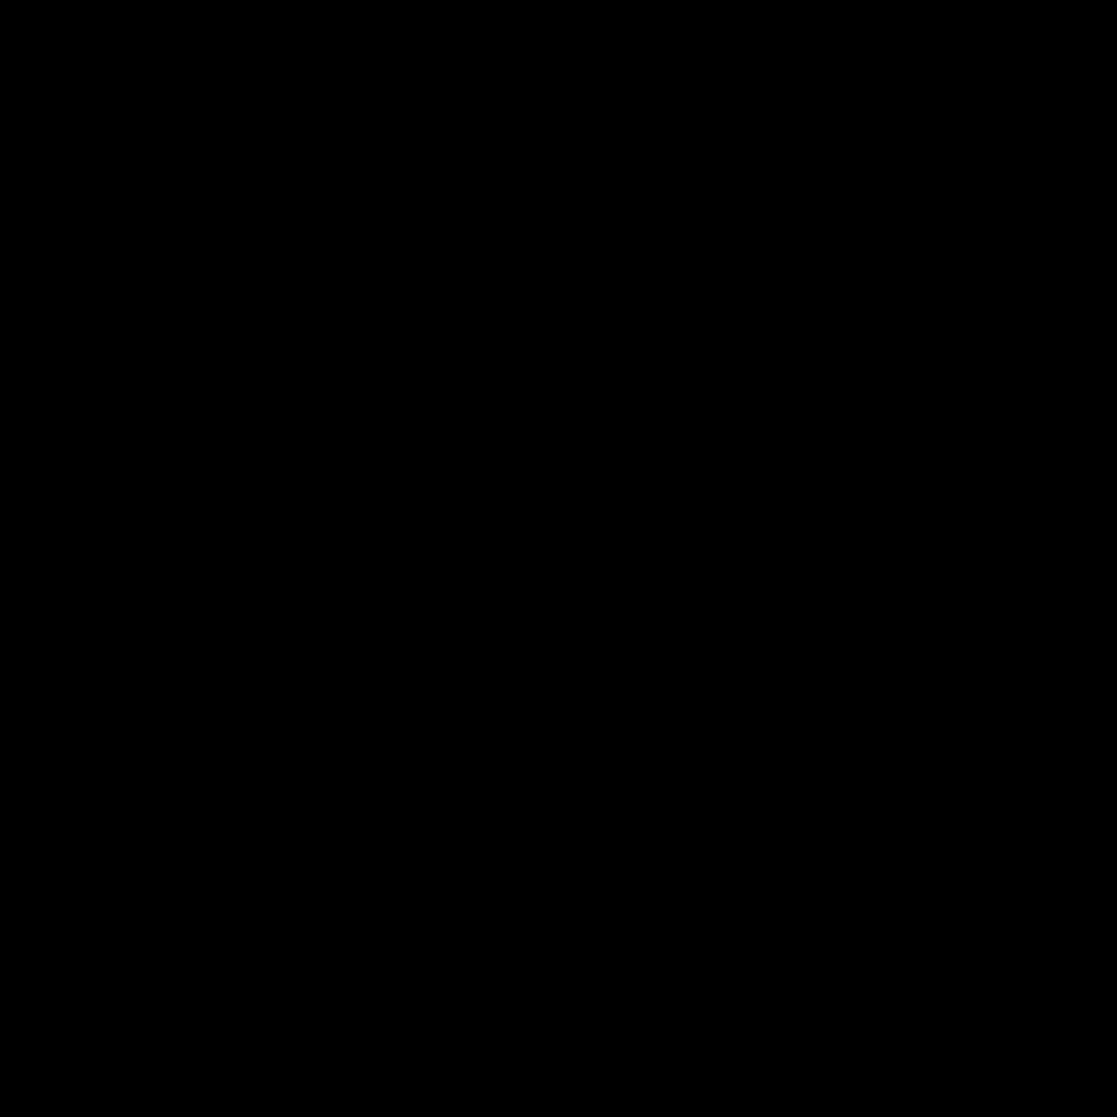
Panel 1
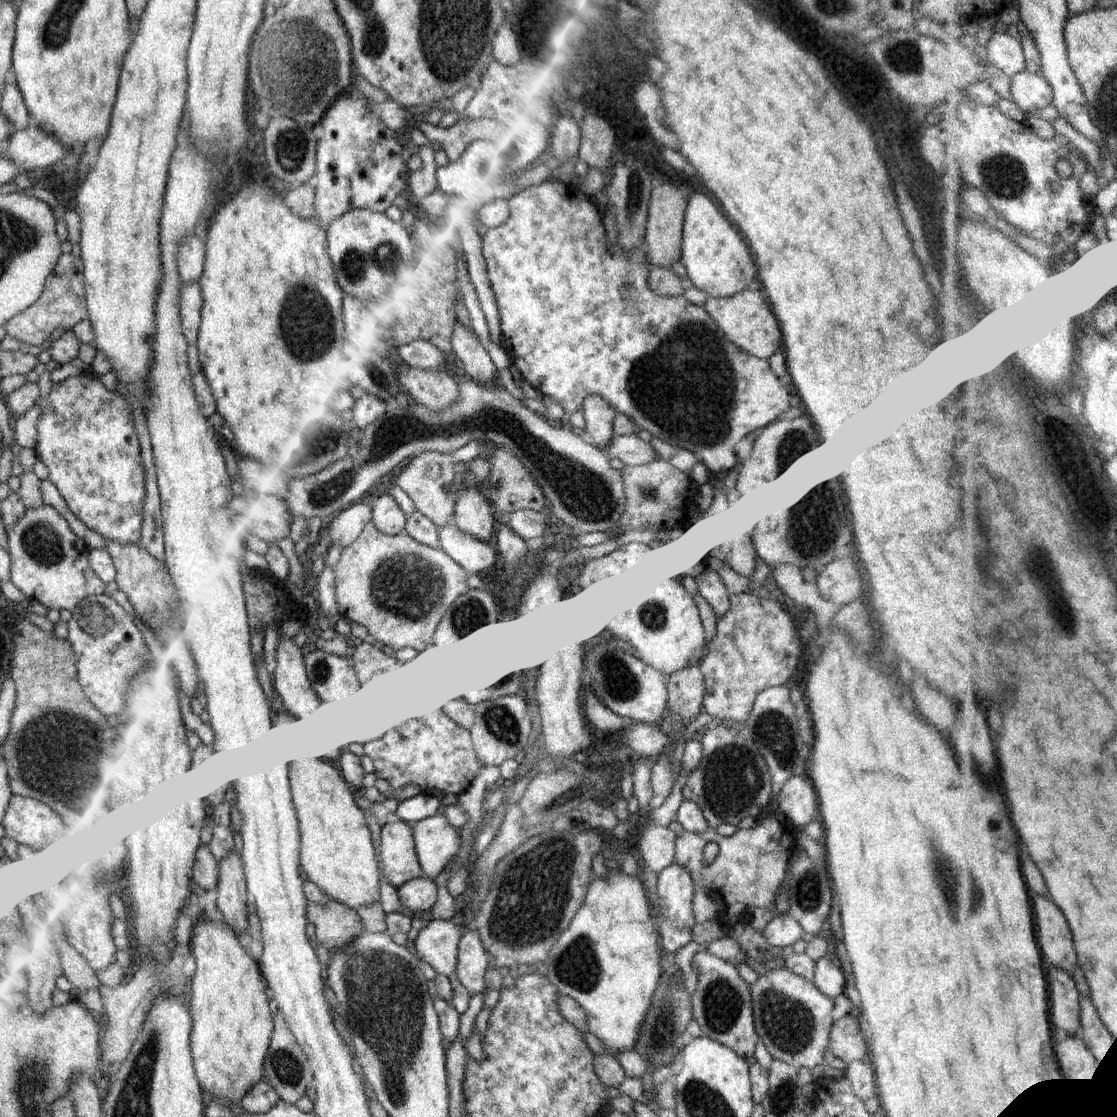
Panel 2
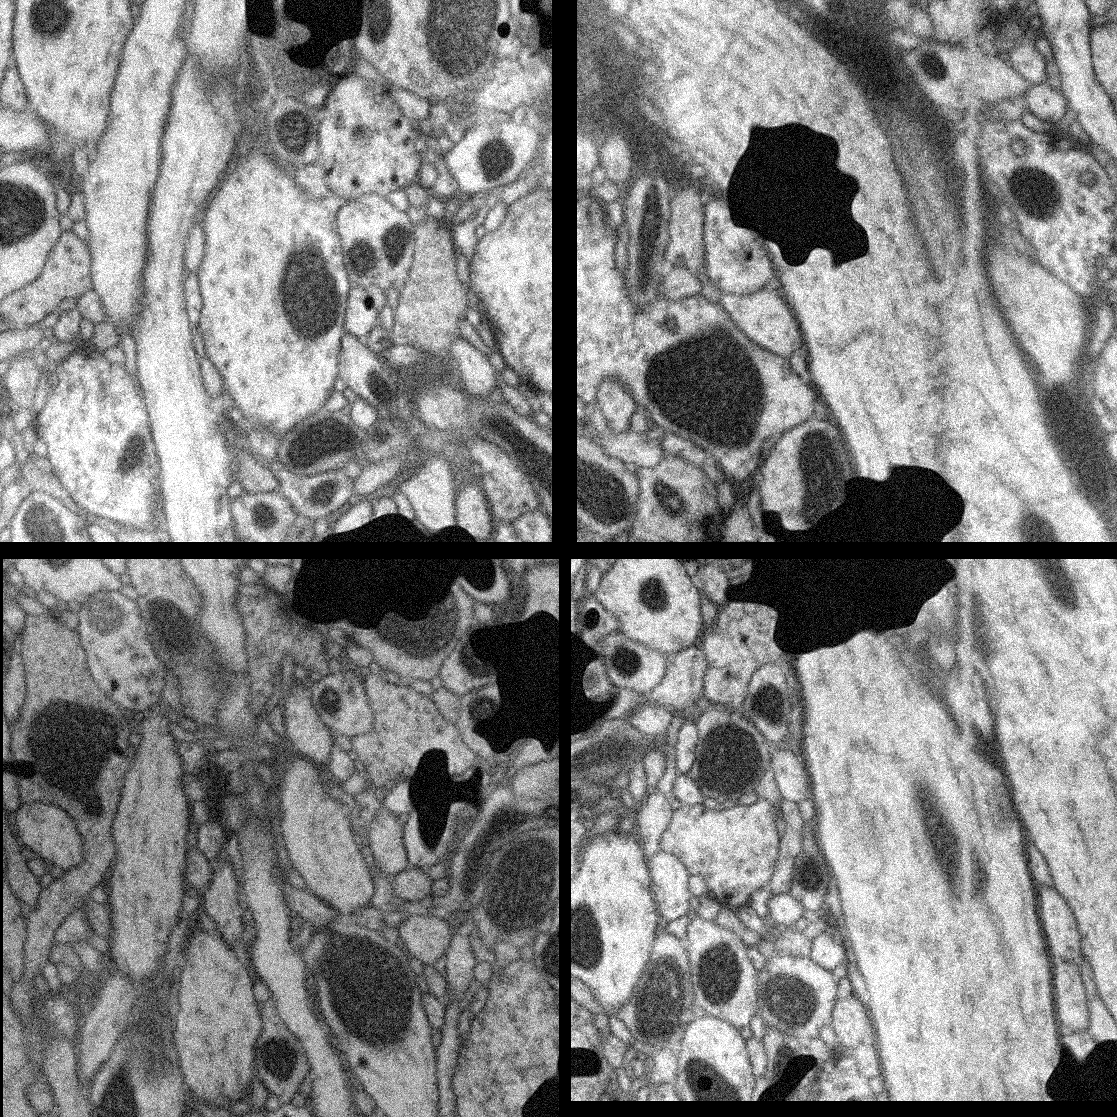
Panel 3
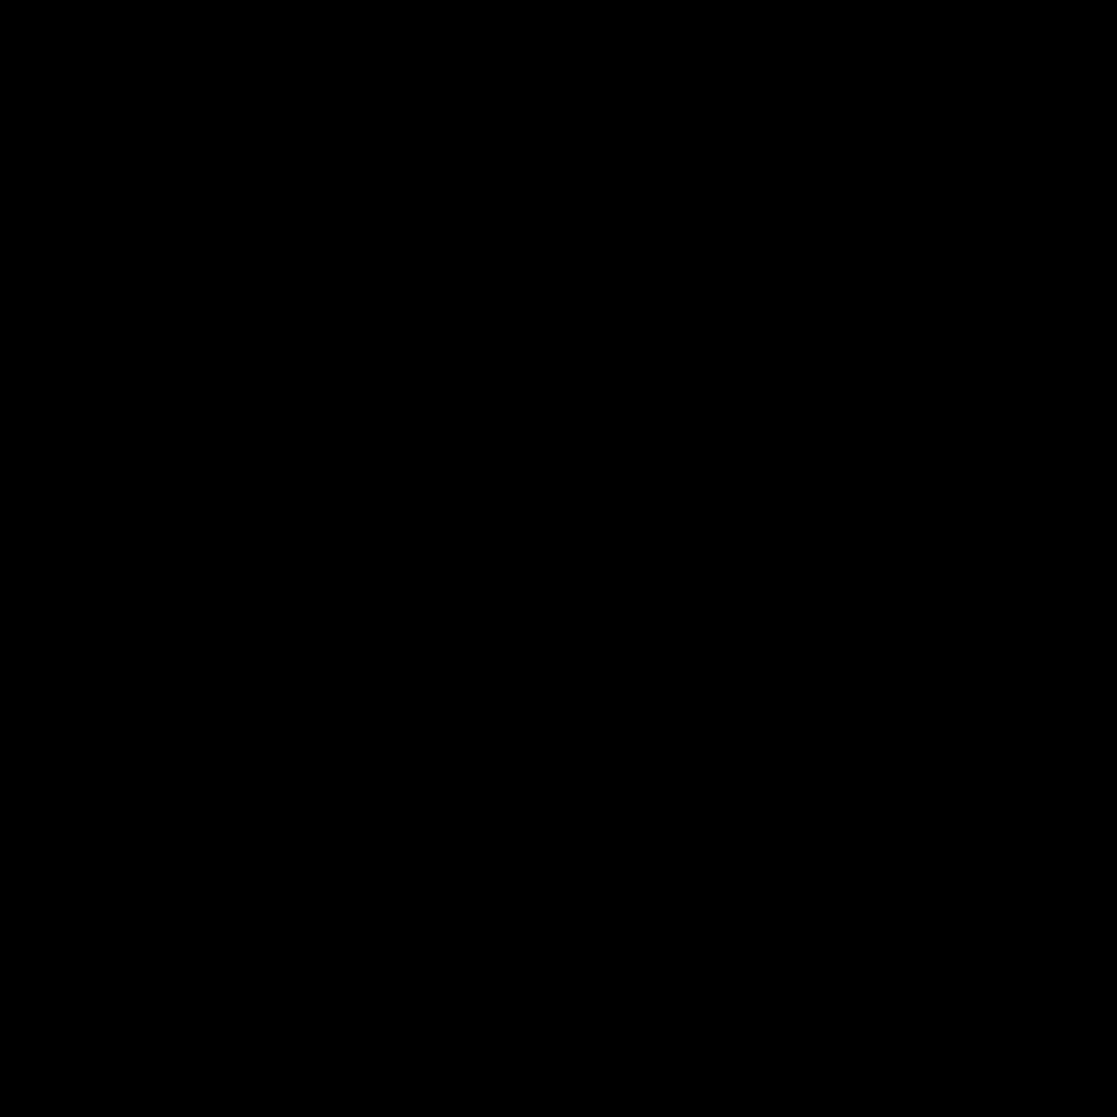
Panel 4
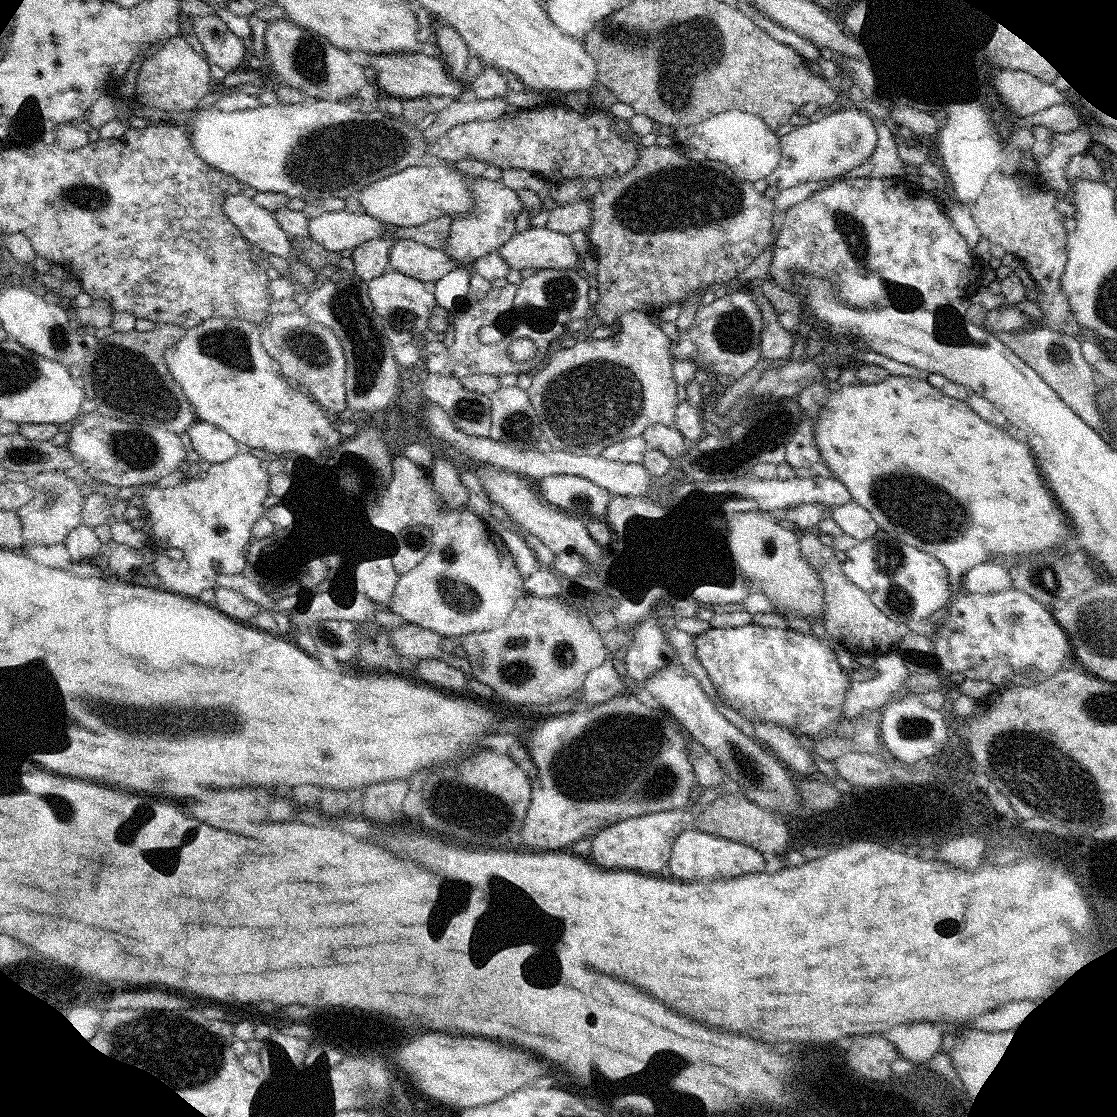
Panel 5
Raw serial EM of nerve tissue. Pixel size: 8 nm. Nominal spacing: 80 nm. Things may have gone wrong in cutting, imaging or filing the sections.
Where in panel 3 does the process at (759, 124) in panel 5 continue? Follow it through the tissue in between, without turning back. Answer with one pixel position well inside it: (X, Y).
(112, 631)

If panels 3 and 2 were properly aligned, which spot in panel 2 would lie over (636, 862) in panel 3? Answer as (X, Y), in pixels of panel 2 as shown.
(639, 888)

